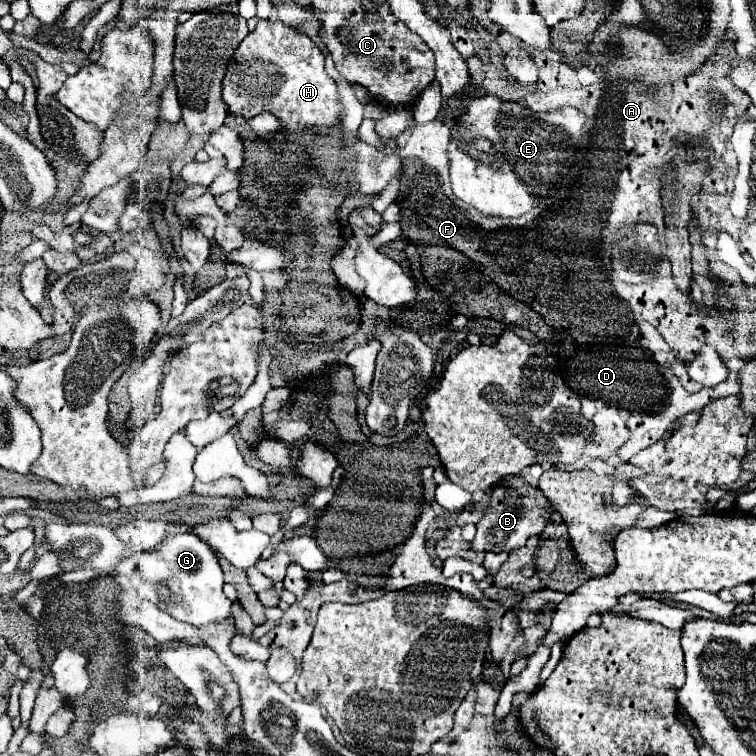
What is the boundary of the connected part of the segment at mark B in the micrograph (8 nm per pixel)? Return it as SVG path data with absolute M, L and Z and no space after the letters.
M521 475L509 477L507 487L497 487L485 511L485 517L477 525L477 535L471 541L475 551L513 551L527 543L531 535L539 535L551 517L551 505L537 487L531 487Z

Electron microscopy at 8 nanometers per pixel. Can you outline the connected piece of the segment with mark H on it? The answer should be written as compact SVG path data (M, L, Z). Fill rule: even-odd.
M261 19L257 23L257 29L251 31L237 47L227 67L227 73L223 77L223 101L229 105L231 113L249 119L263 111L269 111L283 123L283 127L291 131L305 131L305 129L321 131L337 125L343 115L337 85L323 71L323 53L319 51L319 47L295 27L289 27L281 21L269 21L269 19Z

